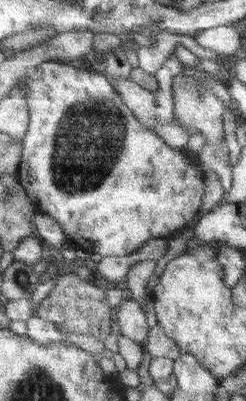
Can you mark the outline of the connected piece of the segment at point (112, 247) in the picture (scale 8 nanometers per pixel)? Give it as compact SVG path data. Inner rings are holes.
M64 59L44 62L38 66L38 69L28 77L26 84L24 84L24 87L29 91L27 98L31 109L31 126L26 139L23 141L24 160L18 178L30 200L38 207L38 211L54 217L62 225L68 238L80 249L92 254L99 253L102 256L127 256L136 253L147 242L154 239L175 237L180 231L186 230L190 223L196 221L197 214L204 207L207 171L202 168L201 157L192 161L188 150L185 153L174 150L160 135L148 129L123 100L123 95L118 89L116 90L116 86L114 87L112 83L112 78L109 78L102 71L99 62L86 69L77 67L76 61L69 63Z

